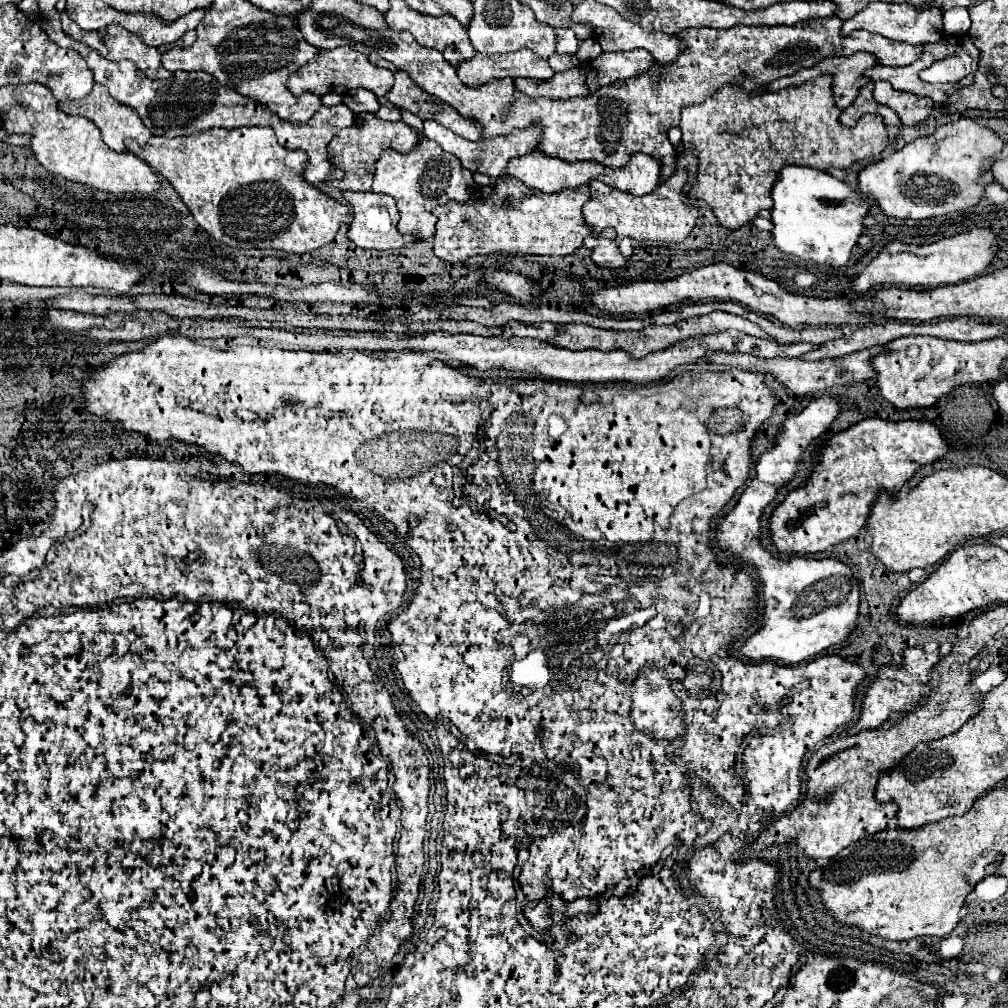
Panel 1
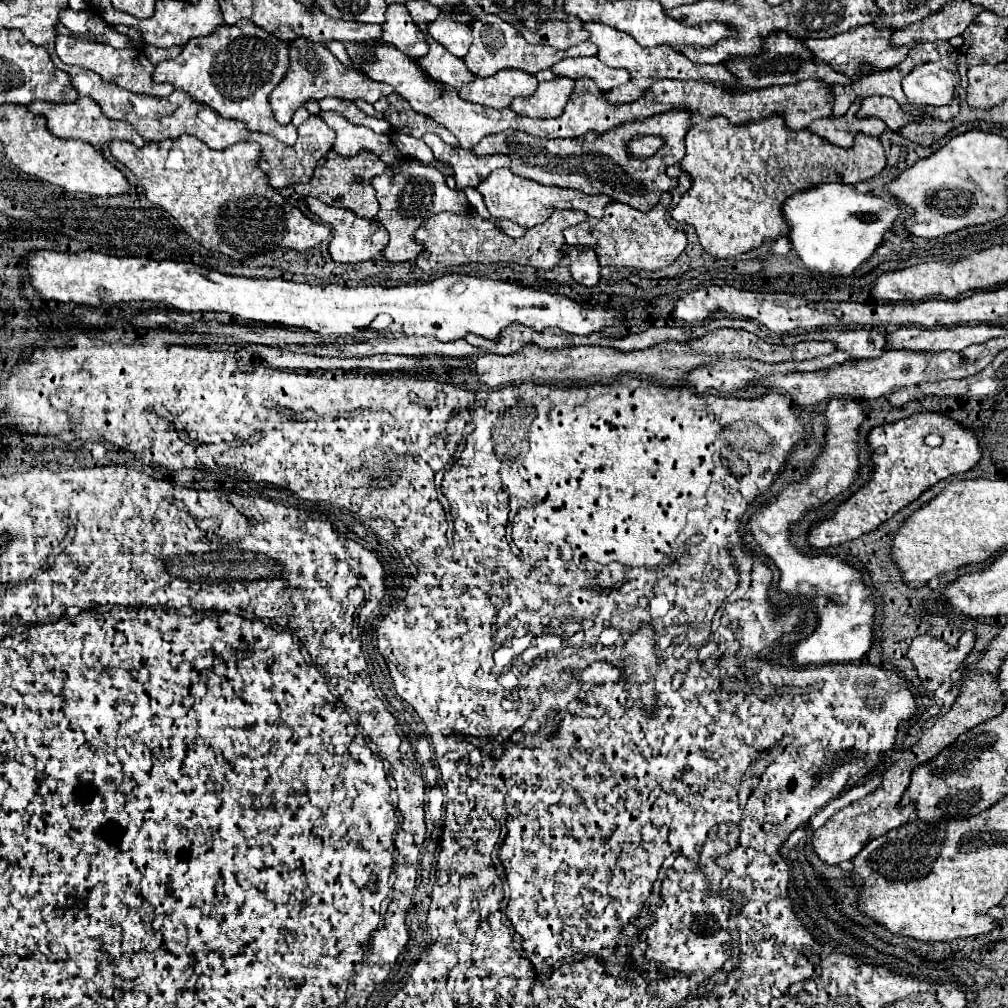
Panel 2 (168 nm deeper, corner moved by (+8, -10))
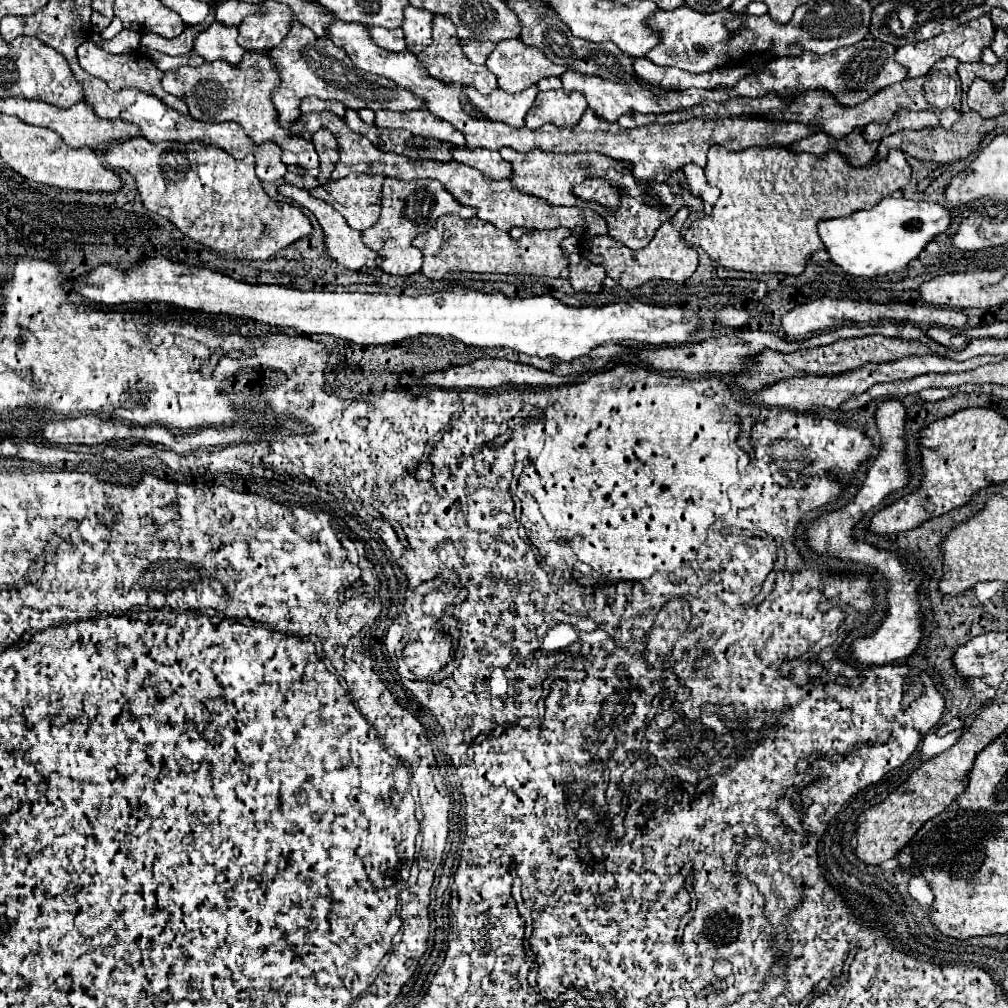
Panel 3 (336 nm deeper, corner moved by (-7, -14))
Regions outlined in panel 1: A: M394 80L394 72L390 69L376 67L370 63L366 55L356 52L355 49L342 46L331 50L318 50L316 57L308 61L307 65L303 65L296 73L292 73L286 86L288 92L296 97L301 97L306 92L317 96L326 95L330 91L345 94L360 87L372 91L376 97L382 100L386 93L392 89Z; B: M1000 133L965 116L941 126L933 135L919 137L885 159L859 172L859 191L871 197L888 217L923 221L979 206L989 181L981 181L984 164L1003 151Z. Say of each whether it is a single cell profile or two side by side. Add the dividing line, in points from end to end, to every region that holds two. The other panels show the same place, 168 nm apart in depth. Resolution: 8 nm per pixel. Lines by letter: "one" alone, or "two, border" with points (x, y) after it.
A: one
B: one

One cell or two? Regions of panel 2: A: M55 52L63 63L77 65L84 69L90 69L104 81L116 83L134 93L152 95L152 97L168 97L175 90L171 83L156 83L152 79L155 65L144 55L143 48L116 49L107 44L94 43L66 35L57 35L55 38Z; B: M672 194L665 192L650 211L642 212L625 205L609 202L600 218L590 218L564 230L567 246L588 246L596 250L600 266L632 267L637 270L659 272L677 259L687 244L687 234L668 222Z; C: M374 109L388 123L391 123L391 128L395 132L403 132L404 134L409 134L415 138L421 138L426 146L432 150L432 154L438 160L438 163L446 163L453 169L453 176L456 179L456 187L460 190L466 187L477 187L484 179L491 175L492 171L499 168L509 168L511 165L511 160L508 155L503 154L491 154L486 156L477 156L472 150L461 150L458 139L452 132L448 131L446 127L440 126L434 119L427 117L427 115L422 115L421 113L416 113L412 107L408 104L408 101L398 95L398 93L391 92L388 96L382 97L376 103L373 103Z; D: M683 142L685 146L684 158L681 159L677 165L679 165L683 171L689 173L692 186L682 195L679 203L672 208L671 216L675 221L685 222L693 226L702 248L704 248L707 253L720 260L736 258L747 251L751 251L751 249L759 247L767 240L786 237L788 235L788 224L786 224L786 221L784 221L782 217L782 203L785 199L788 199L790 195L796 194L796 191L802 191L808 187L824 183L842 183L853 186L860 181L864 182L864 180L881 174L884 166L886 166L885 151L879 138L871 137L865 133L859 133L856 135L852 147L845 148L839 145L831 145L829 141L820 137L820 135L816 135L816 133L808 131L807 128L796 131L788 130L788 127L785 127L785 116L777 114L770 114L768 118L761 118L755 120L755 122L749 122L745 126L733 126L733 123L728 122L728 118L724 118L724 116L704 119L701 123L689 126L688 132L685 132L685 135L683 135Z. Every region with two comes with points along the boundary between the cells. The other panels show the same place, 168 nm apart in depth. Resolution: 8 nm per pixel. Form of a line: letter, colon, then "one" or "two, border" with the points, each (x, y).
A: one
B: one
C: two, border (420, 137), (427, 132), (431, 132), (447, 144), (459, 148)
D: one

